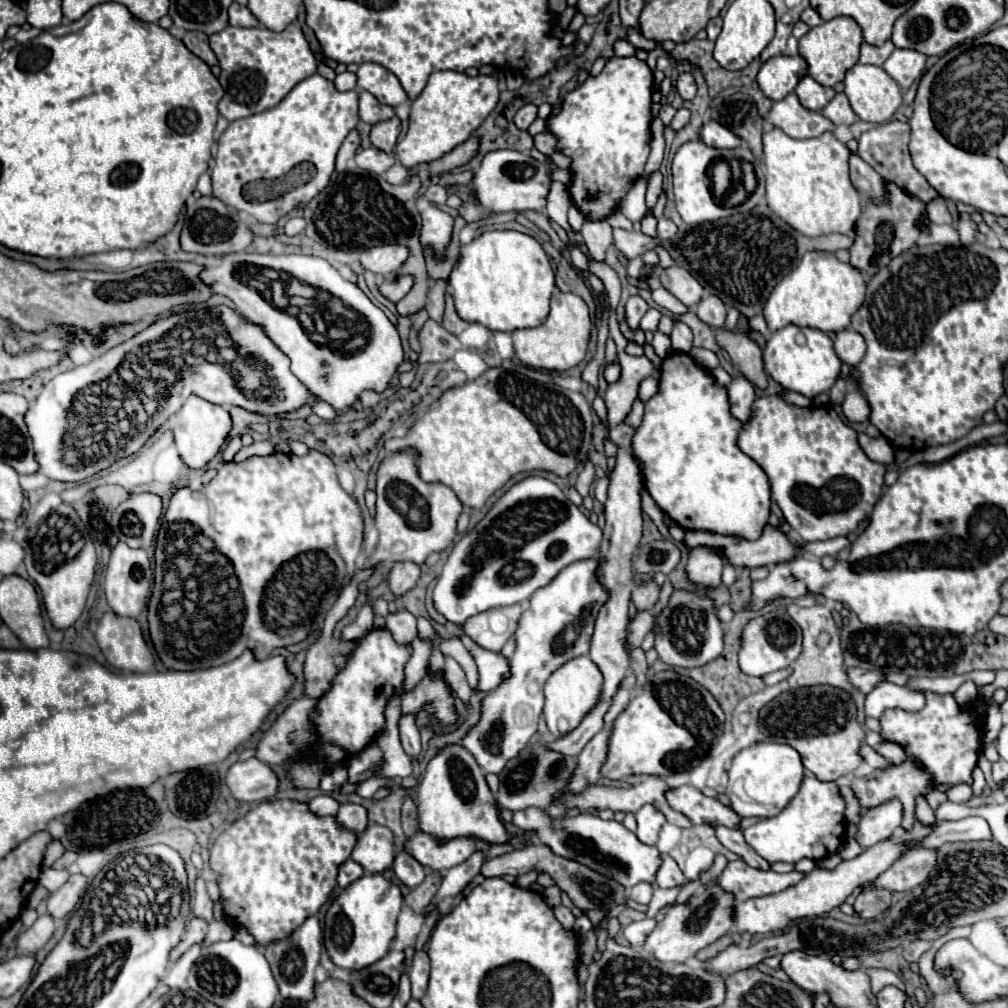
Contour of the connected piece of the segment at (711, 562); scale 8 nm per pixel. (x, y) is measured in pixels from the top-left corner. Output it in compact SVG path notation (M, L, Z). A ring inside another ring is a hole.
M695 547L689 551L687 577L703 587L717 587L721 583L721 569L725 557L715 547Z

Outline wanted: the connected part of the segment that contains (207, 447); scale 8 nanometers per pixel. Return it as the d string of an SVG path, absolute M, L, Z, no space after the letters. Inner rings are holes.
M191 395L187 403L181 407L175 427L175 445L179 449L183 463L191 469L203 469L219 453L229 431L231 431L231 417L225 407L209 403L197 395Z

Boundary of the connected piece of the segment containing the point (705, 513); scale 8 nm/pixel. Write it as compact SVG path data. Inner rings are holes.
M669 351L661 361L659 389L643 405L645 413L631 439L631 453L641 465L643 487L659 505L659 509L683 529L757 539L767 525L771 511L769 479L763 469L737 445L737 435L743 423L731 417L727 387L717 385L711 373L701 367L689 353Z

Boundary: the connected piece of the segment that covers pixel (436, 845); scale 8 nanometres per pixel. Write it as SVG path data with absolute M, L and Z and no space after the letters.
M417 833L405 843L405 849L425 867L443 871L467 861L475 851L487 851L489 841L477 837L455 837L455 839L435 839L429 833Z

